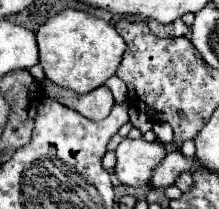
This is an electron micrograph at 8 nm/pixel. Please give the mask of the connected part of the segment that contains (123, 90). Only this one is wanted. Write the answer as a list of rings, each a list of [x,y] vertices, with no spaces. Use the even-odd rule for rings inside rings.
[[[111,76],[105,84],[111,88],[111,92],[113,92],[113,96],[115,96],[115,102],[117,102],[117,104],[127,100],[127,86],[125,86],[125,82],[123,82],[121,78]]]

